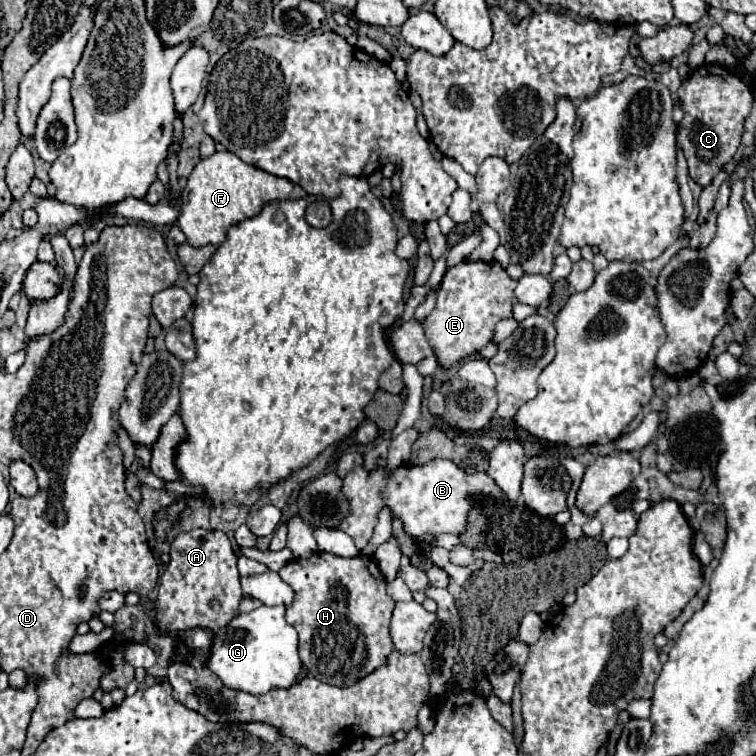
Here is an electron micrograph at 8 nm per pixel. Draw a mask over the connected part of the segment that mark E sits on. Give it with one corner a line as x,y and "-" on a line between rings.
462,261
450,271
446,271
442,279
442,291
436,299
436,307
424,321
426,339
442,367
452,367
452,363
456,363
458,359
478,353
492,341
494,325
500,319
512,317
512,305
516,303
514,287
516,281
510,279
496,261

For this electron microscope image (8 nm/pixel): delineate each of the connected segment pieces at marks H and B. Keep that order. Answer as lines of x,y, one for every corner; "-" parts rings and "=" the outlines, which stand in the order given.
314,553
306,565
298,559
286,563
280,577
296,591
286,619
298,631
300,659
310,677
334,687
350,687
384,665
394,651
390,637
394,599
388,597
384,575
372,557
=
434,459
426,465
402,465
390,477
384,469
376,469
374,473
366,473
362,467
352,469
344,477
344,495
352,501
352,513
344,519
342,531
348,533
358,551
362,551
370,537
372,529
378,521
378,511
388,505
394,517
404,521
404,529
408,535
424,535
424,533
454,533
460,535
466,529
466,515
472,509
472,495
492,495
502,497
500,489
496,489
494,481
486,473
468,475
452,461

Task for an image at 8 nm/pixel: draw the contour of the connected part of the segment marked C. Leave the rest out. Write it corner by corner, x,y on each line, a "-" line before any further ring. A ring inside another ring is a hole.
700,65
678,89
684,119
678,131
678,145
682,147
690,177
706,187
722,171
722,167
736,155
742,139
742,123
750,113
752,93
748,85
722,65

